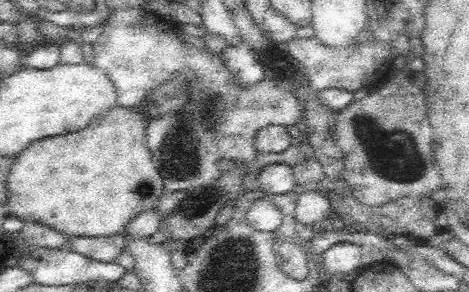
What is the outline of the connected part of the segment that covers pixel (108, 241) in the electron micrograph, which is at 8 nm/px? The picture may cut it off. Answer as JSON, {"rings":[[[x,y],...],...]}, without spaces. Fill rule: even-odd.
{"rings":[[[122,232],[114,236],[76,236],[70,238],[72,251],[89,256],[100,263],[114,262],[126,247]]]}

